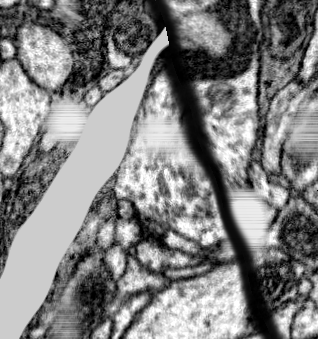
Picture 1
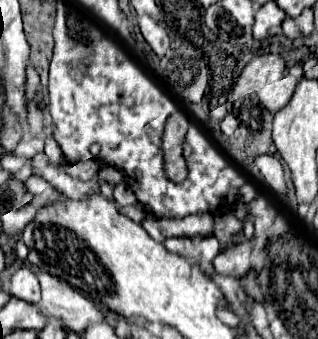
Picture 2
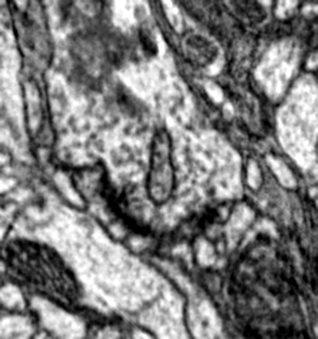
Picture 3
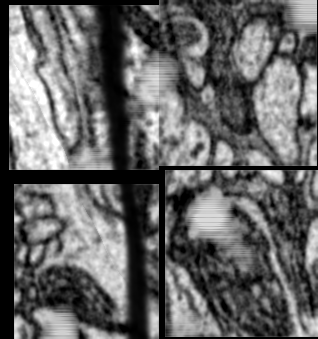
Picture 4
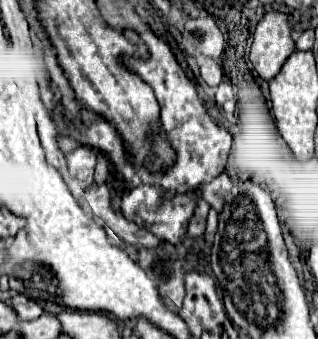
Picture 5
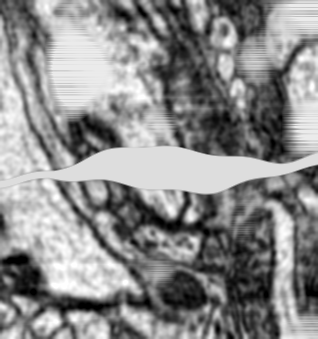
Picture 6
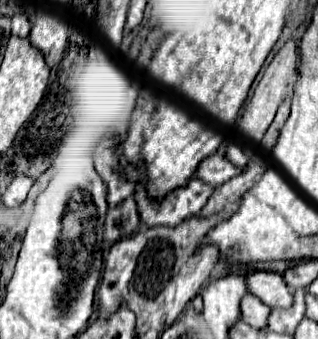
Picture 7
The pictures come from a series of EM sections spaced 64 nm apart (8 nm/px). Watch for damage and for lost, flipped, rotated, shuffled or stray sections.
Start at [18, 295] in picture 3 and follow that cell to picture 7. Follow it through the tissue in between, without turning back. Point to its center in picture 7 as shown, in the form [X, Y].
[303, 273]

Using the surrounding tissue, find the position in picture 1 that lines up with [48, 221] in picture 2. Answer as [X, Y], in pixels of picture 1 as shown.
[281, 260]

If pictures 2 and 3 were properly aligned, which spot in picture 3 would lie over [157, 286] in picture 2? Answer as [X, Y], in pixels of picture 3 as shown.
[130, 295]

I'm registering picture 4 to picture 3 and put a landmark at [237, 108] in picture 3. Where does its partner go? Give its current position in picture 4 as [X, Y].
[216, 92]

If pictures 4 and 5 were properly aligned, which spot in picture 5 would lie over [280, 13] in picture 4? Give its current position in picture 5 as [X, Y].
[296, 14]

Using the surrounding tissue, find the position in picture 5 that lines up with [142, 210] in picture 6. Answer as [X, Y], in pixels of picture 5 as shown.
[126, 176]

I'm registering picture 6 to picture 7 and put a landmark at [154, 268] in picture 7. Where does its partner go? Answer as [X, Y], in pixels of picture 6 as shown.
[184, 291]

